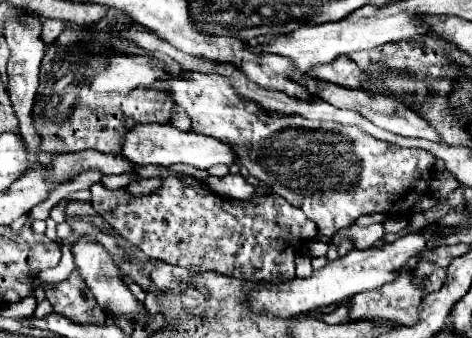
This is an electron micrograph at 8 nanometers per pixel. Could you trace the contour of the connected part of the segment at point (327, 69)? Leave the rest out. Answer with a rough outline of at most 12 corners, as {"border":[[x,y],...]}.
{"border":[[338,57],[310,75],[348,89],[358,85],[358,65]]}

